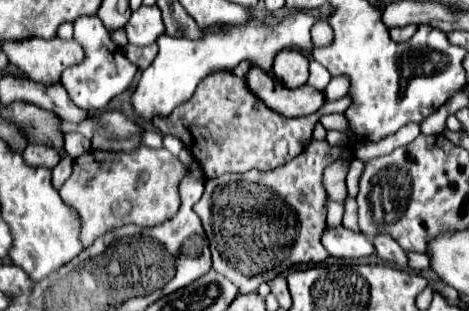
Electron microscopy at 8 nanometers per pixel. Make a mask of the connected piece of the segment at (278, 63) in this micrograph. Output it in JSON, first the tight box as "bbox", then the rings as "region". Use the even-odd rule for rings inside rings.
{"bbox":[274,50,308,89],"region":[[[282,50],[274,58],[274,74],[289,89],[296,89],[308,80],[308,56],[300,50]]]}

